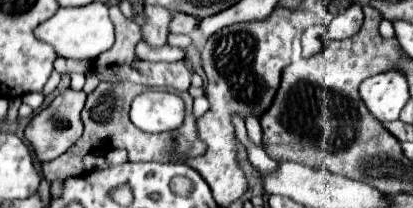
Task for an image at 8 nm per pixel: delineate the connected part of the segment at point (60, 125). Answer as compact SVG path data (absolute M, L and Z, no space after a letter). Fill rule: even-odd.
M65 90L59 94L45 110L41 110L37 116L31 118L31 122L25 128L25 138L33 146L39 162L49 162L63 154L71 144L77 142L77 138L83 134L83 122L81 122L81 110L85 106L85 94L75 90Z

